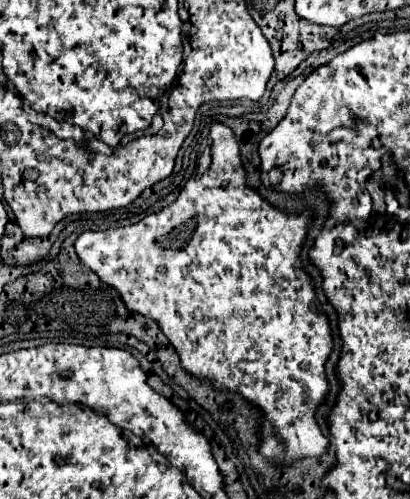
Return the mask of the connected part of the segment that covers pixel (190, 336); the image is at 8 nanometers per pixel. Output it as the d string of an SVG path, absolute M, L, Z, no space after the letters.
M214 124L210 128L210 140L212 140L212 164L204 174L194 174L188 184L182 188L178 194L176 202L170 206L162 208L158 214L152 214L136 224L110 228L100 231L85 231L76 240L76 252L84 264L88 264L102 282L108 282L108 286L116 286L120 290L128 310L140 312L144 316L150 316L158 320L162 332L168 336L170 344L176 348L184 370L192 372L198 378L210 378L216 388L226 388L226 390L236 390L242 394L246 400L252 404L260 406L264 410L262 418L262 428L260 428L260 452L266 458L276 458L280 464L290 464L296 458L306 458L306 456L320 456L328 448L328 438L320 432L320 426L314 418L314 412L318 404L324 402L328 394L328 380L324 374L324 364L332 352L332 332L330 324L326 318L316 318L314 310L310 310L310 304L316 300L314 286L310 282L310 276L304 272L304 266L298 258L300 246L306 236L306 228L310 222L310 214L300 214L300 216L290 216L284 212L278 212L272 208L258 192L246 186L244 182L244 168L240 160L240 150L236 144L236 138L232 132L226 130L224 124Z

